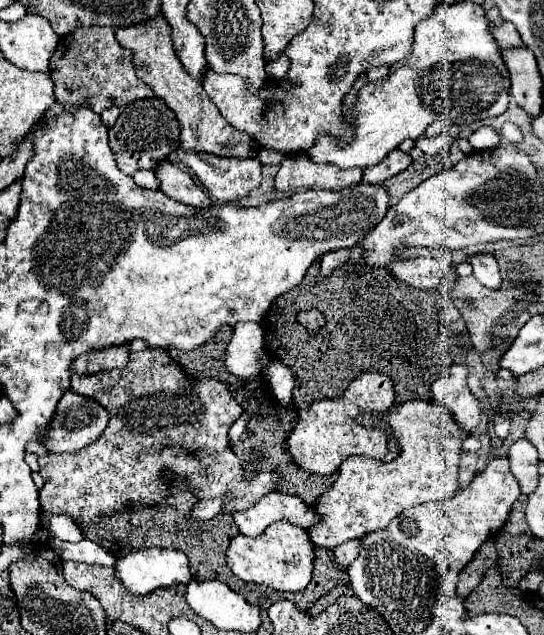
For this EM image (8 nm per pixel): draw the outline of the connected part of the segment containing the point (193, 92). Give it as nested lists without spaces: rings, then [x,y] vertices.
[[[155,16],[147,22],[133,24],[129,28],[115,28],[115,38],[123,48],[133,52],[133,68],[137,76],[153,88],[153,92],[167,102],[167,106],[177,114],[181,124],[181,146],[187,152],[207,152],[213,156],[235,156],[235,158],[253,158],[259,152],[257,142],[253,142],[245,132],[233,130],[233,126],[221,118],[219,110],[211,104],[199,80],[195,80],[175,54],[171,40],[171,26],[163,16]]]

